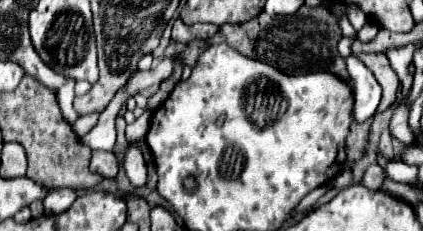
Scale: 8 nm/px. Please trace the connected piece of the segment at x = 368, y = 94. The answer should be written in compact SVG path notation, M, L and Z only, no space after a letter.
M354 55L346 59L346 65L348 65L348 73L352 77L354 93L356 93L354 119L358 123L362 123L376 113L376 109L380 105L382 89L378 87L378 81L374 79L372 71L368 67L364 67L364 63L360 59L356 59Z

